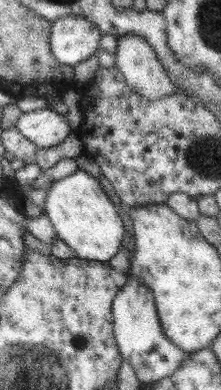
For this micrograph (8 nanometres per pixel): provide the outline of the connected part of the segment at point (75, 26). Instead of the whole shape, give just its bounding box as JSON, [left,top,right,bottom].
[49,16,100,67]

